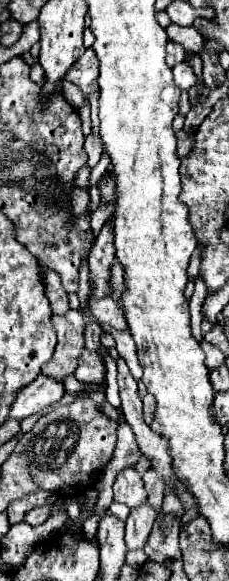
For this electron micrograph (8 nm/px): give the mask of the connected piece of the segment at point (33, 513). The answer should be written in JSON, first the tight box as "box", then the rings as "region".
{"box":[25,505,49,526],"region":[[[45,505],[45,507],[35,507],[35,509],[31,509],[31,511],[25,515],[25,523],[38,526],[39,523],[43,523],[43,521],[47,519],[47,513],[49,513],[49,505]]]}

